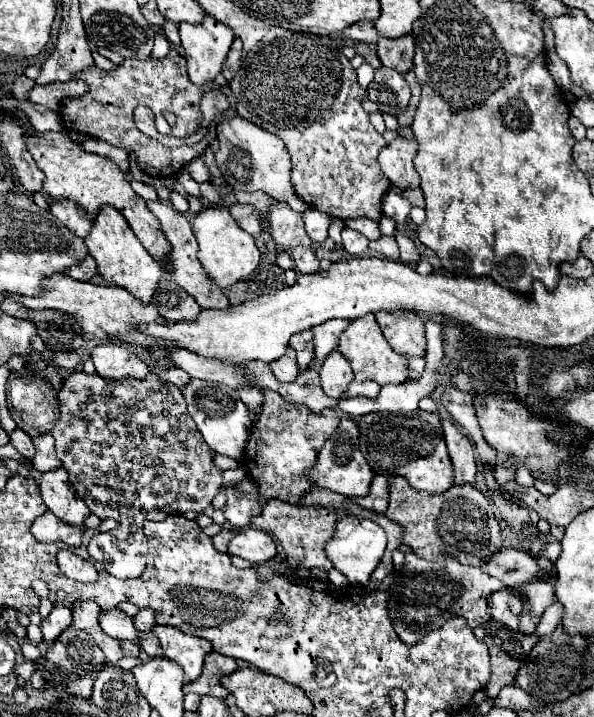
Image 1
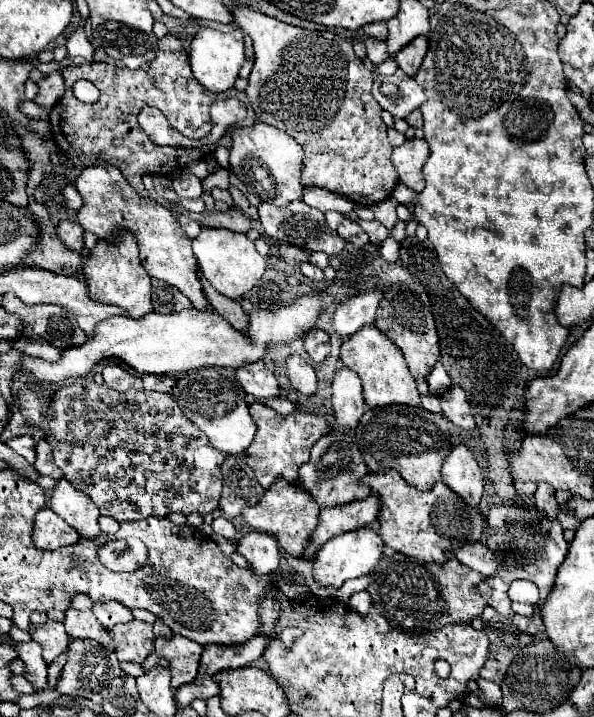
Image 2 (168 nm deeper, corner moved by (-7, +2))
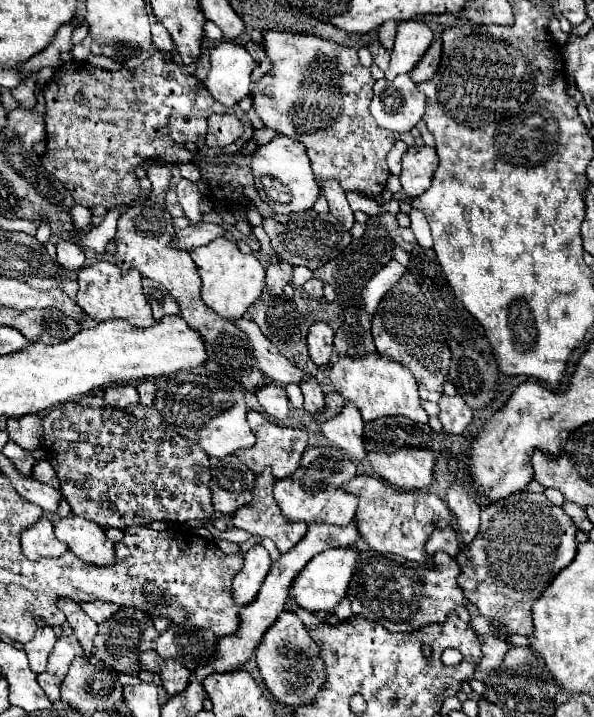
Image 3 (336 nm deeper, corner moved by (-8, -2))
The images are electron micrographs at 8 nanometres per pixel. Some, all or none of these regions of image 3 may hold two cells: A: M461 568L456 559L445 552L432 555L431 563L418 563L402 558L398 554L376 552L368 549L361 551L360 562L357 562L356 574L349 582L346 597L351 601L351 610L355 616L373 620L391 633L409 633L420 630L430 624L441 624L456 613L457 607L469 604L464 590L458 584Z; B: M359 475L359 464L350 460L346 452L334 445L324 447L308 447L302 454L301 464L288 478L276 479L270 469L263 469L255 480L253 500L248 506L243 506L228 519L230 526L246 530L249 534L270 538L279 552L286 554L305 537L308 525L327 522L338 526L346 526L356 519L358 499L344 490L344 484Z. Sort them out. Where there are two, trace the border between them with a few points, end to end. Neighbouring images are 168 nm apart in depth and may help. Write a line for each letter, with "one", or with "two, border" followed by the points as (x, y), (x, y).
A: one
B: two, border (276, 479), (272, 487), (272, 496), (282, 515), (287, 520), (300, 520), (308, 524)

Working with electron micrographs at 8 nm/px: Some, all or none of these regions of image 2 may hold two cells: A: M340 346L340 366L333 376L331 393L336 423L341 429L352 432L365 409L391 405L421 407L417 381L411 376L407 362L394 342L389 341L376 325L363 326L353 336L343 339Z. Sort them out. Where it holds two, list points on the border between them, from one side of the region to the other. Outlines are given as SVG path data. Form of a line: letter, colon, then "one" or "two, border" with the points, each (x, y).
A: two, border (340, 364), (348, 367), (359, 378), (362, 397), (366, 407)

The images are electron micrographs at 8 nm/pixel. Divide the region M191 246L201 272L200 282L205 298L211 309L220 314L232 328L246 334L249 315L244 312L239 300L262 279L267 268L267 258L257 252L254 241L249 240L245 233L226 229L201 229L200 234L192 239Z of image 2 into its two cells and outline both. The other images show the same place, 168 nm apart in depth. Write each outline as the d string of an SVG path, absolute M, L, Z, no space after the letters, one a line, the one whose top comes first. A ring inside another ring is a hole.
M216 228L201 229L200 234L192 239L191 246L201 277L206 278L209 285L226 298L239 301L258 284L267 268L267 258L257 252L254 241L249 240L245 233Z
M204 277L200 278L200 282L203 286L205 298L207 298L211 305L211 309L220 314L232 328L246 334L249 315L244 312L239 301L226 298L223 294L217 292L216 289L213 289L212 285L209 285L209 282Z

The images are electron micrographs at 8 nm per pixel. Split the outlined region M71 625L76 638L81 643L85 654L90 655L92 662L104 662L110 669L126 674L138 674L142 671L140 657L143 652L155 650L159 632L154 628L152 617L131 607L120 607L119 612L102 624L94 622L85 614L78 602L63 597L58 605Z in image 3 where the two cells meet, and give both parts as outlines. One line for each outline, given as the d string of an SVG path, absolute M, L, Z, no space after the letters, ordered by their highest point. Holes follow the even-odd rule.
M69 597L61 598L58 607L63 611L66 622L71 625L84 653L93 655L97 650L95 641L98 634L98 624L85 614L78 602Z
M120 607L119 612L108 621L98 624L96 637L97 650L90 655L92 662L104 662L110 669L126 674L138 674L142 671L140 657L143 652L155 650L159 632L154 628L152 617L131 607Z

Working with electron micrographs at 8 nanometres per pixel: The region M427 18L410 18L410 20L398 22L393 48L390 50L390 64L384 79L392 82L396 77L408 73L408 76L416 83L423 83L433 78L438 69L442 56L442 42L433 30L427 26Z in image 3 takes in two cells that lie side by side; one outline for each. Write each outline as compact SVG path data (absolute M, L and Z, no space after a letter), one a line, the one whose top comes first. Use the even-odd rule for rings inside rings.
M410 18L398 22L390 64L384 79L392 82L396 77L408 73L425 54L436 34L427 26L427 18Z
M439 37L433 39L429 48L422 54L422 57L416 62L416 66L408 72L408 76L416 83L423 83L433 78L438 69L442 56L442 42Z

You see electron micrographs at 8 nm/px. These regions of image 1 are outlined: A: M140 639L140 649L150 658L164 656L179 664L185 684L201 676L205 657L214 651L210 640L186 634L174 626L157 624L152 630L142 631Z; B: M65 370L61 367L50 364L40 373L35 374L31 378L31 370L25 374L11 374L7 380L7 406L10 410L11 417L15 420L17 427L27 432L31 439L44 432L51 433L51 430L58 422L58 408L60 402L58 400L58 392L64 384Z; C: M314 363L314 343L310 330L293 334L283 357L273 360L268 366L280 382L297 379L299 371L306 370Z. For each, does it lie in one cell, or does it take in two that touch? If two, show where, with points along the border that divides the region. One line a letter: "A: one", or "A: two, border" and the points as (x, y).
A: two, border (152, 630), (161, 646), (163, 655)
B: one
C: two, border (288, 347), (295, 352), (296, 365), (300, 370)

